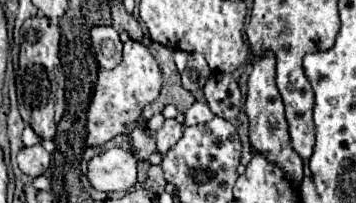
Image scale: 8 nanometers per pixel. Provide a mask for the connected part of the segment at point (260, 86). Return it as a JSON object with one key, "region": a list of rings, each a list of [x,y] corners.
{"region":[[[263,51],[261,57],[255,59],[255,63],[253,63],[253,71],[249,75],[245,113],[249,117],[249,139],[251,139],[253,149],[257,153],[265,153],[271,163],[281,167],[285,171],[285,175],[295,185],[299,185],[303,179],[303,159],[291,149],[291,143],[289,143],[283,101],[281,101],[281,95],[279,95],[277,85],[275,85],[275,53],[273,51]]]}

